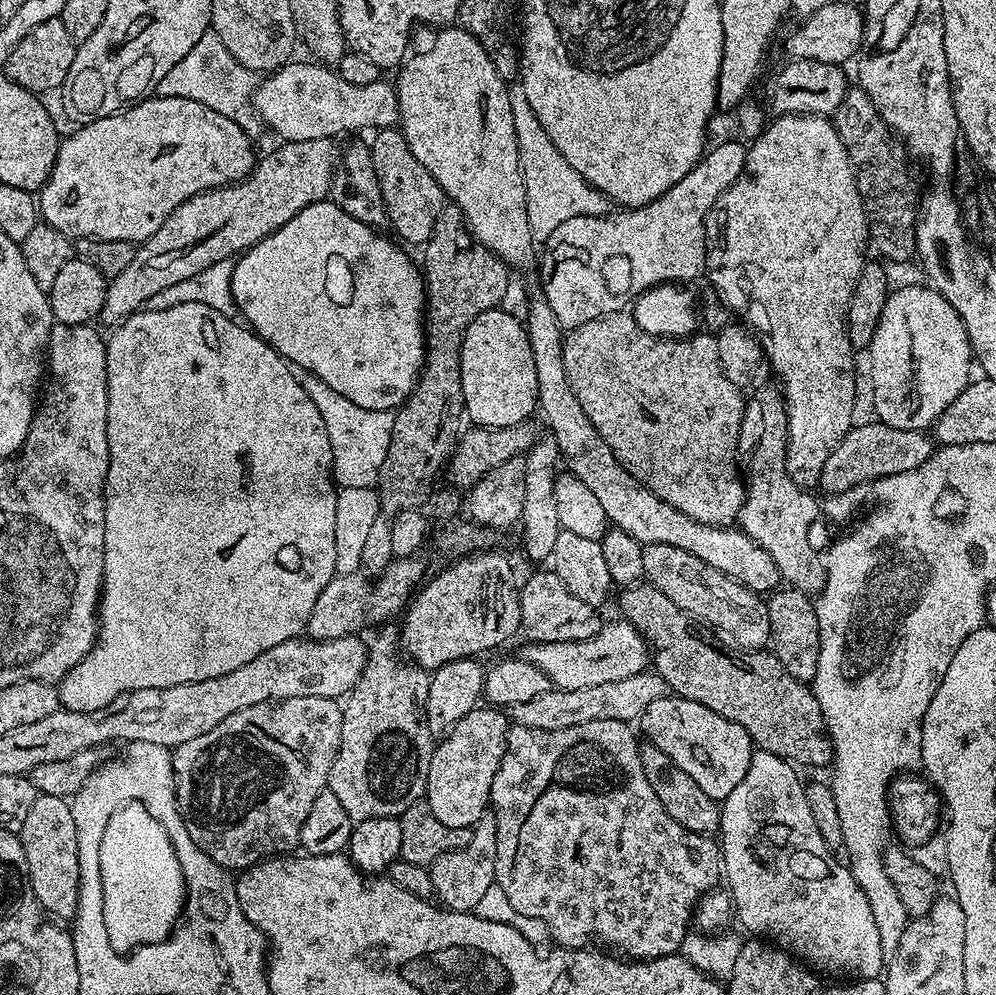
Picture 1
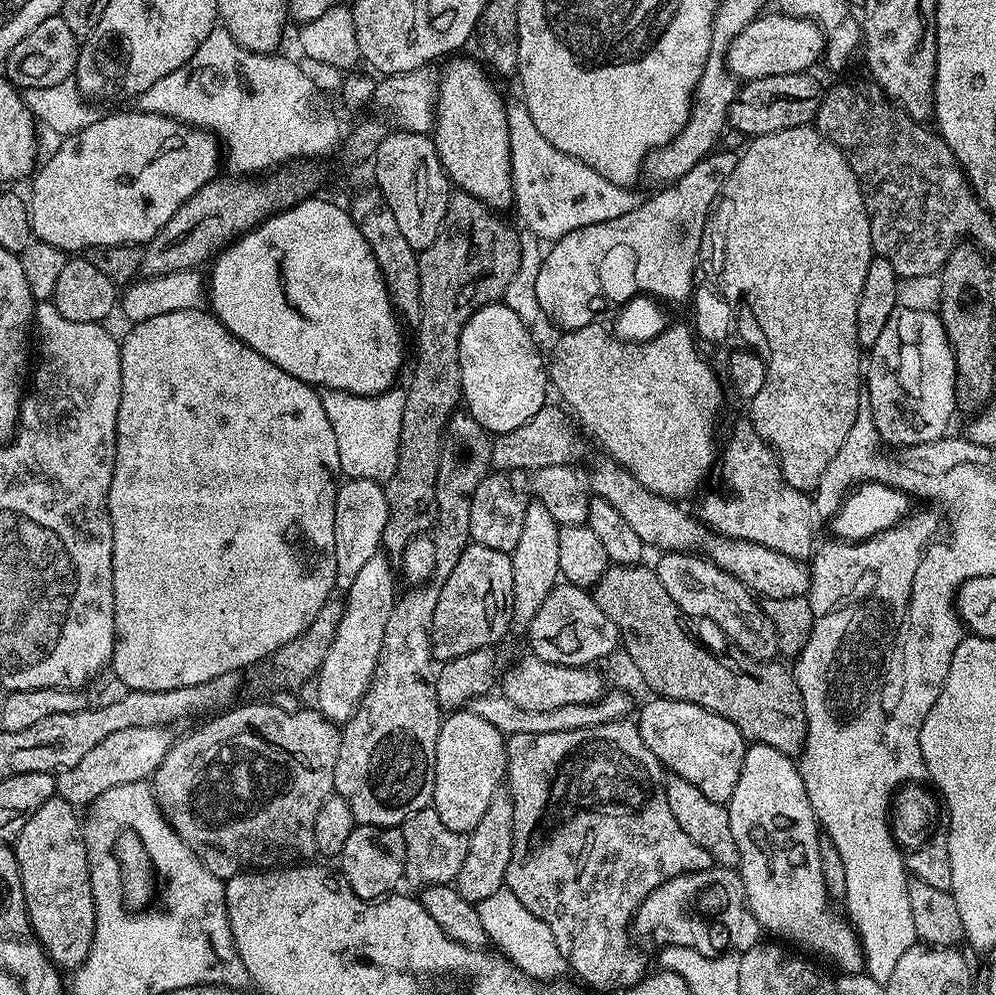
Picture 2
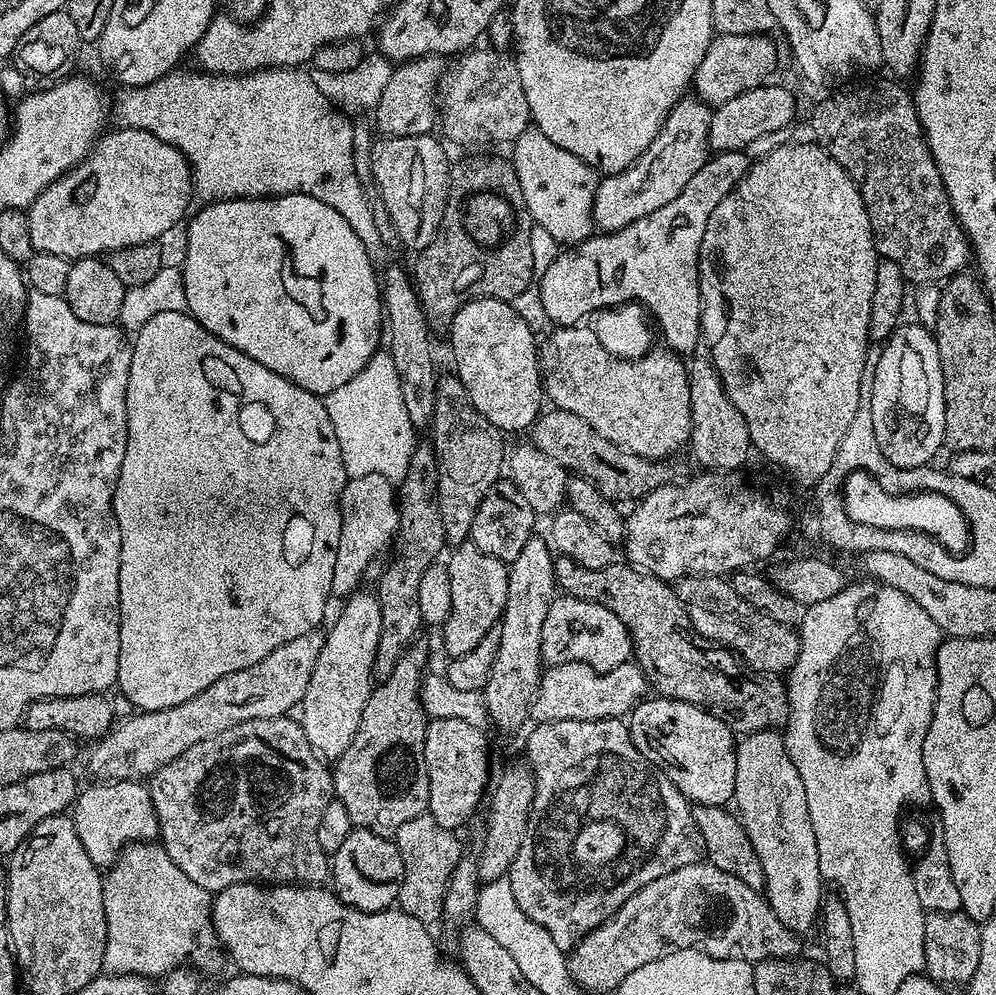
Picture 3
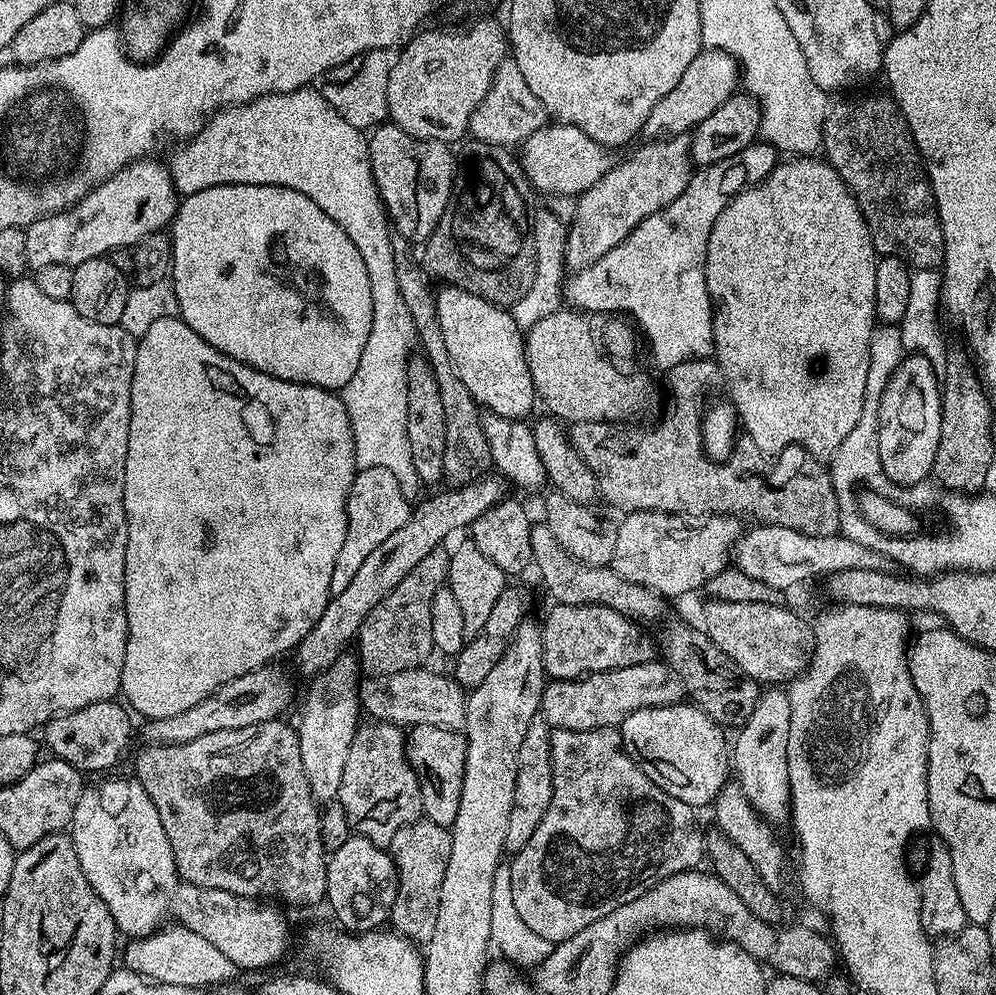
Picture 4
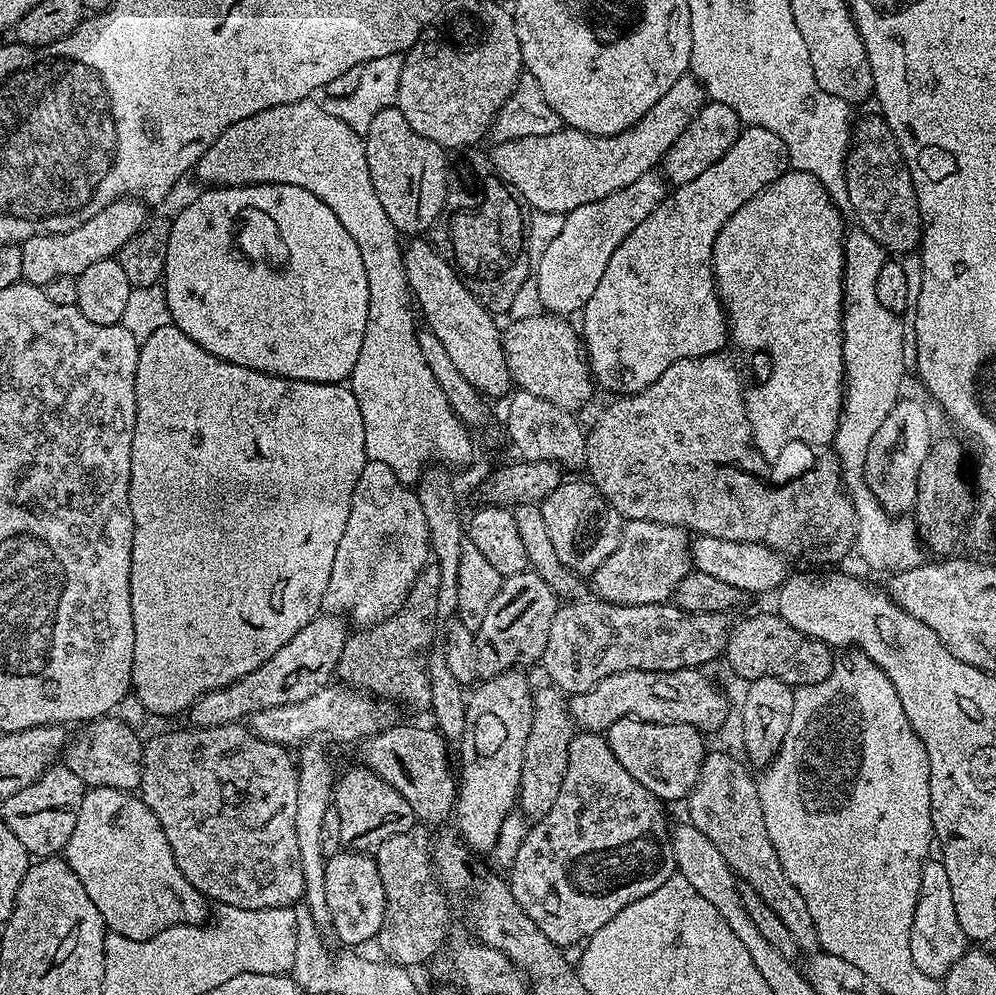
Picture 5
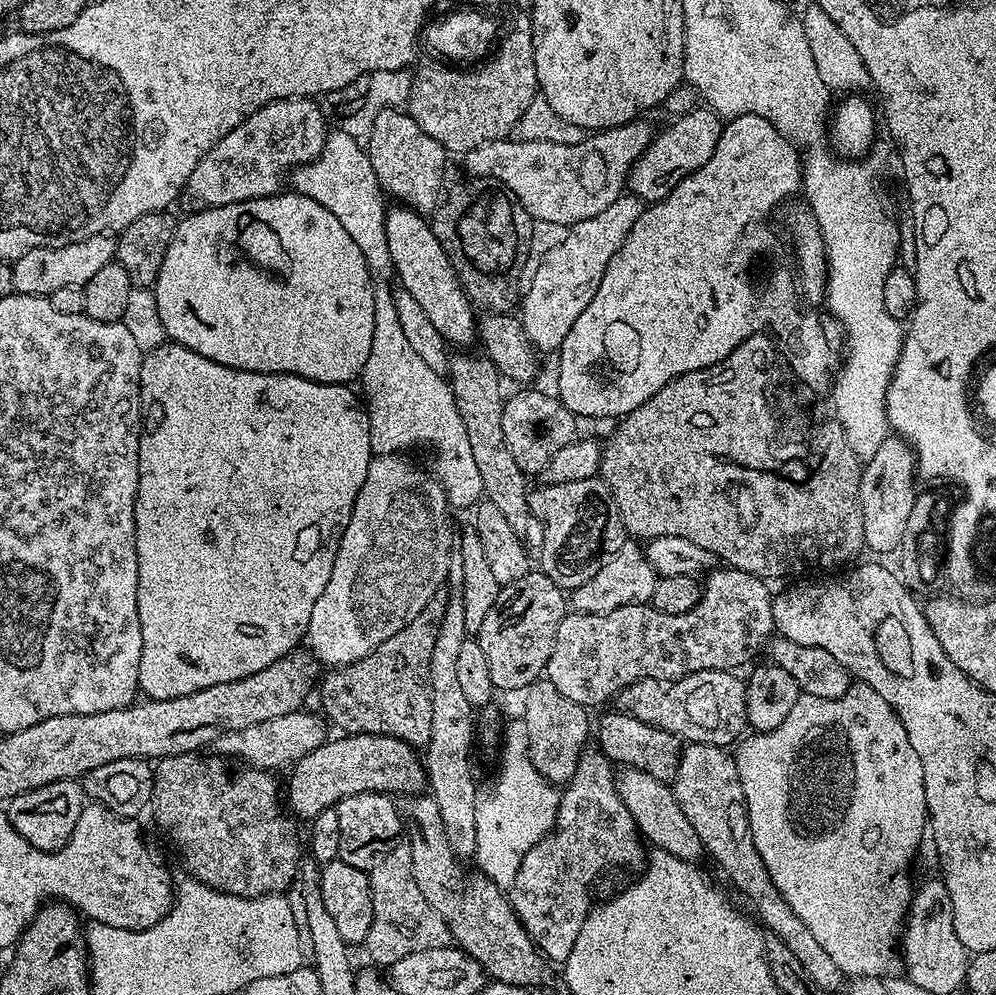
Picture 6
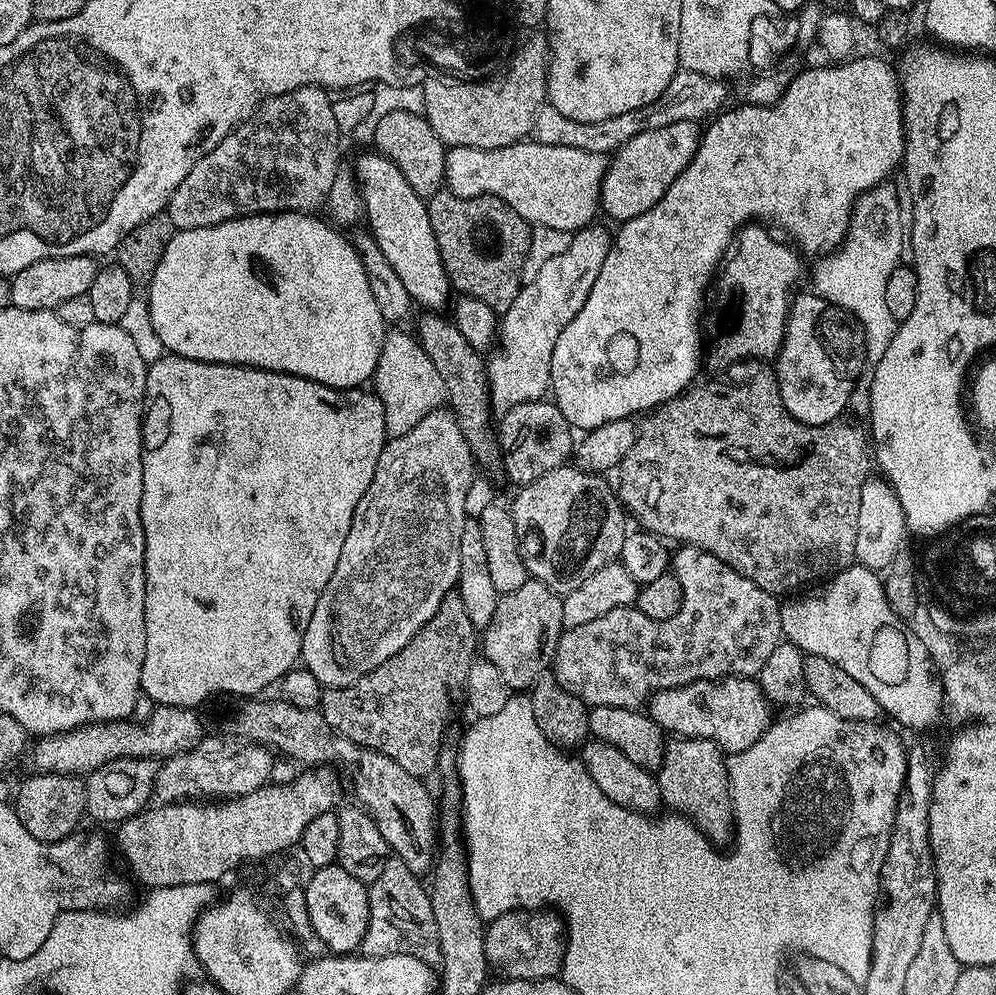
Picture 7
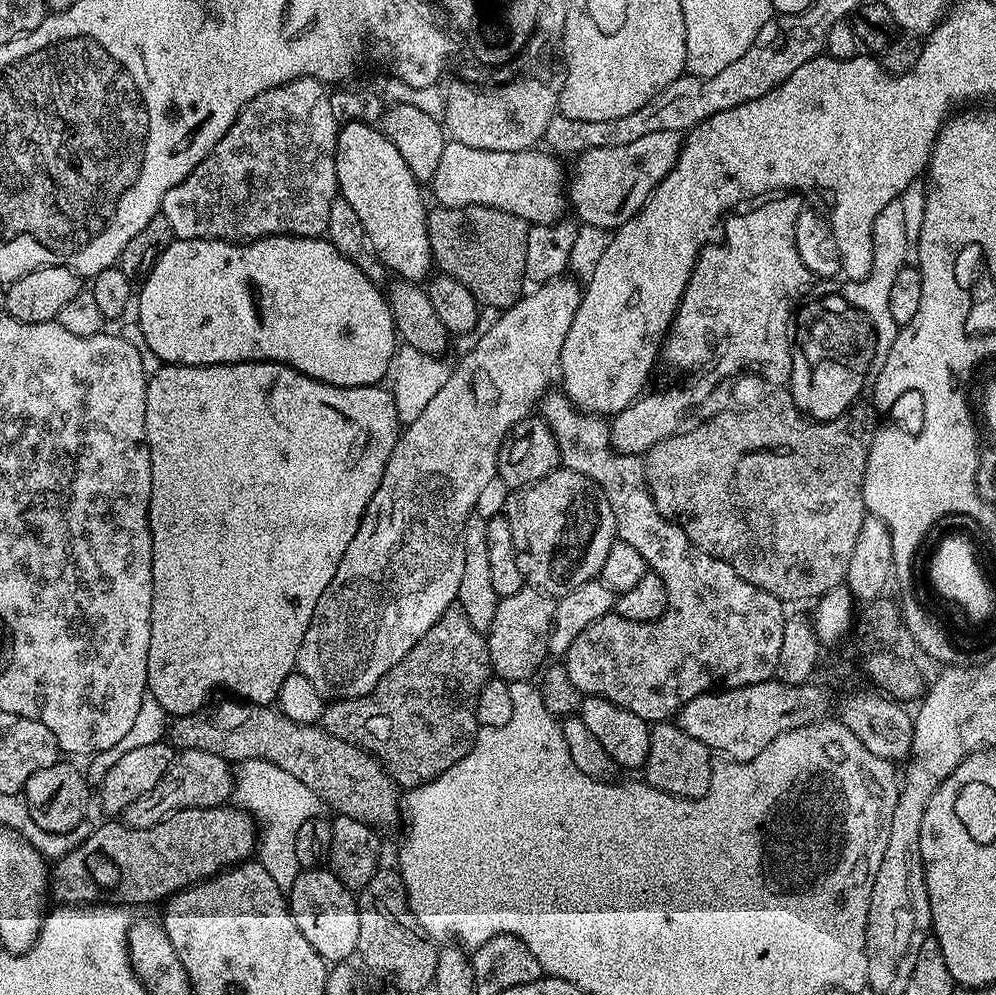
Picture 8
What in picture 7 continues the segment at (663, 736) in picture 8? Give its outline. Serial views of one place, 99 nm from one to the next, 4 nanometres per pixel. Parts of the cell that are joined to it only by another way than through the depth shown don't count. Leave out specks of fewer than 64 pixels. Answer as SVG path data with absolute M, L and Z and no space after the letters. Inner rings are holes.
M693 736L672 738L664 745L664 757L655 773L660 787L660 798L669 804L673 813L687 816L713 844L724 846L734 836L734 817L732 815L732 791L728 788L728 762L725 753L713 740L703 740Z

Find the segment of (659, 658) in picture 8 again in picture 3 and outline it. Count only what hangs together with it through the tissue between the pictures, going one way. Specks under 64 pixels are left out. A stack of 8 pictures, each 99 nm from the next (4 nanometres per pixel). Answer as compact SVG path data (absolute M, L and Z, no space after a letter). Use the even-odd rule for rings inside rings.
M567 594L557 595L550 611L546 613L541 644L540 654L543 663L548 666L582 662L599 672L609 672L633 659L632 639L626 626L622 626L618 614L610 614L606 606L591 604Z

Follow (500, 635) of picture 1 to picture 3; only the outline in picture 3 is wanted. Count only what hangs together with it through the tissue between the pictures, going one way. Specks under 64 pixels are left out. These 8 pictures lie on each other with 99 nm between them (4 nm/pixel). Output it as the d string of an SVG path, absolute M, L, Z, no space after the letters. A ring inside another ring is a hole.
M471 542L459 545L453 552L456 553L446 560L450 574L450 606L442 626L444 648L449 657L470 654L470 650L482 642L486 630L499 625L508 593L508 564L505 561L482 554L482 550L478 550L478 546Z

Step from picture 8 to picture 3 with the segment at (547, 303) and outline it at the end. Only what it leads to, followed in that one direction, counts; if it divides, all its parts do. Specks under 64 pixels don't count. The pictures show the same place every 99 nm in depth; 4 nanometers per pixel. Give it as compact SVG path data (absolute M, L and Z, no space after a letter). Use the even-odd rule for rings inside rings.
M685 95L672 107L651 146L626 170L605 175L597 183L592 222L601 233L617 232L622 226L630 226L630 222L638 222L638 218L654 214L654 210L666 206L666 202L674 202L686 190L686 182L710 158L708 135L712 113L713 109L703 100ZM362 474L362 478L351 478L344 485L340 495L340 513L342 514L342 534L338 538L338 558L334 558L334 582L332 596L347 598L361 587L360 579L364 571L372 564L372 559L387 546L393 543L394 537L400 530L400 505L397 489L382 474Z

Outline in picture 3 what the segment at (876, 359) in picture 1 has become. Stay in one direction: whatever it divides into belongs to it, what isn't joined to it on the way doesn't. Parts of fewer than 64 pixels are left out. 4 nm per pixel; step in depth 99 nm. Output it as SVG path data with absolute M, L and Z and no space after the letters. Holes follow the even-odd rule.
M919 322L901 323L883 341L878 352L878 366L874 370L874 394L870 409L874 420L874 434L882 454L900 468L931 465L939 448L945 447L944 383L942 362L935 335Z

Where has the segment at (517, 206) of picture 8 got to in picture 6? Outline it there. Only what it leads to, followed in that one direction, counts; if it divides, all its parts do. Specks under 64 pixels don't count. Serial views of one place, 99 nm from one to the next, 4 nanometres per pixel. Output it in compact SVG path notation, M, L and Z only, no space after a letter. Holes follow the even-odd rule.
M637 118L631 120L628 124L619 124L617 128L605 128L597 131L595 134L585 135L582 142L578 142L574 146L566 146L565 144L555 144L554 142L522 142L521 140L513 140L511 138L501 138L491 140L482 146L478 146L474 150L463 153L464 168L469 177L472 178L491 178L499 182L502 186L506 186L509 192L516 195L516 200L525 210L532 215L533 221L541 220L542 222L558 222L567 226L582 222L586 218L594 218L594 214L602 214L602 210L606 210L606 206L610 206L610 202L614 202L625 191L628 183L628 175L634 166L634 162L646 150L646 146L650 146L654 135L654 128L647 124L647 119Z

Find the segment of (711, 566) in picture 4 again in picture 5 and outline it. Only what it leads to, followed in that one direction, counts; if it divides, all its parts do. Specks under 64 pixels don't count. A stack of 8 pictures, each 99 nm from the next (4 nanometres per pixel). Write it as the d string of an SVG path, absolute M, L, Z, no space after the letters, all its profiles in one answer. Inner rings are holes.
M629 520L620 529L618 550L602 562L590 576L590 588L599 599L607 604L663 604L675 593L678 582L686 578L690 571L690 548L684 544L685 529L666 526L665 524L651 524L645 520Z

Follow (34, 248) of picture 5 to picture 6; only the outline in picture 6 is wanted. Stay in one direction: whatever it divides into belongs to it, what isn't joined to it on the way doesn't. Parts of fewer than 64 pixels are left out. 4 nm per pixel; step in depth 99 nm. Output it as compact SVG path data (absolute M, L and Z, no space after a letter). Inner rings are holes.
M111 235L91 236L82 242L67 244L61 248L35 248L22 254L12 264L14 286L17 292L31 296L51 298L54 290L61 286L82 286L102 270L102 266L113 263L116 254L116 241Z

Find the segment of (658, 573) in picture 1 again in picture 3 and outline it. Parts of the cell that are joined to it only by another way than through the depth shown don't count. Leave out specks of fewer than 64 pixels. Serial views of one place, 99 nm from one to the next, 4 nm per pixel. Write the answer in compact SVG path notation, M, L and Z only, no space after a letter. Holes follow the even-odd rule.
M686 576L675 581L676 597L684 603L686 614L697 637L717 640L717 645L731 650L755 672L784 674L794 666L800 649L800 638L795 627L774 622L759 608L738 598L727 579L718 576Z

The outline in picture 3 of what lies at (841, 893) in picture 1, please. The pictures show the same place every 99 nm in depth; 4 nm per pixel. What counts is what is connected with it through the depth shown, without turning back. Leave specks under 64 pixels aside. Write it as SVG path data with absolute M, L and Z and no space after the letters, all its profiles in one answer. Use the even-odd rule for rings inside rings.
M779 731L749 732L737 743L734 808L739 815L740 825L750 838L750 846L754 846L754 854L758 854L758 862L762 862L763 895L768 905L774 910L776 917L792 932L805 934L804 932L810 931L811 928L813 931L818 924L822 899L818 846L814 842L814 826L810 822L810 810L806 810L806 786L802 786L802 778L794 762L790 762L783 735Z

